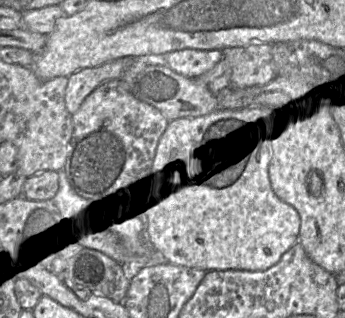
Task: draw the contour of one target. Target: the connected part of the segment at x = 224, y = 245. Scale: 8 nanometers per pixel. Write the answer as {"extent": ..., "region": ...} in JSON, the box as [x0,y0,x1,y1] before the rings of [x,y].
{"extent":[144,109,299,271],"region":[[[217,109],[199,117],[168,122],[149,163],[144,213],[147,237],[162,260],[188,268],[264,271],[275,265],[299,238],[297,210],[273,191],[269,165],[273,152],[273,118],[249,109]]]}

